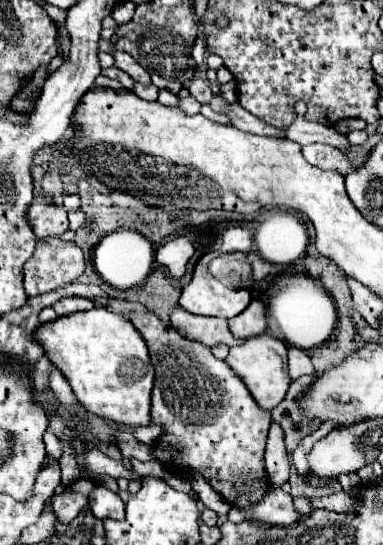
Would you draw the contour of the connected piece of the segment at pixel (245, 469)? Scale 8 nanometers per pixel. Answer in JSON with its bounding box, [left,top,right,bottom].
[131,311,271,509]

